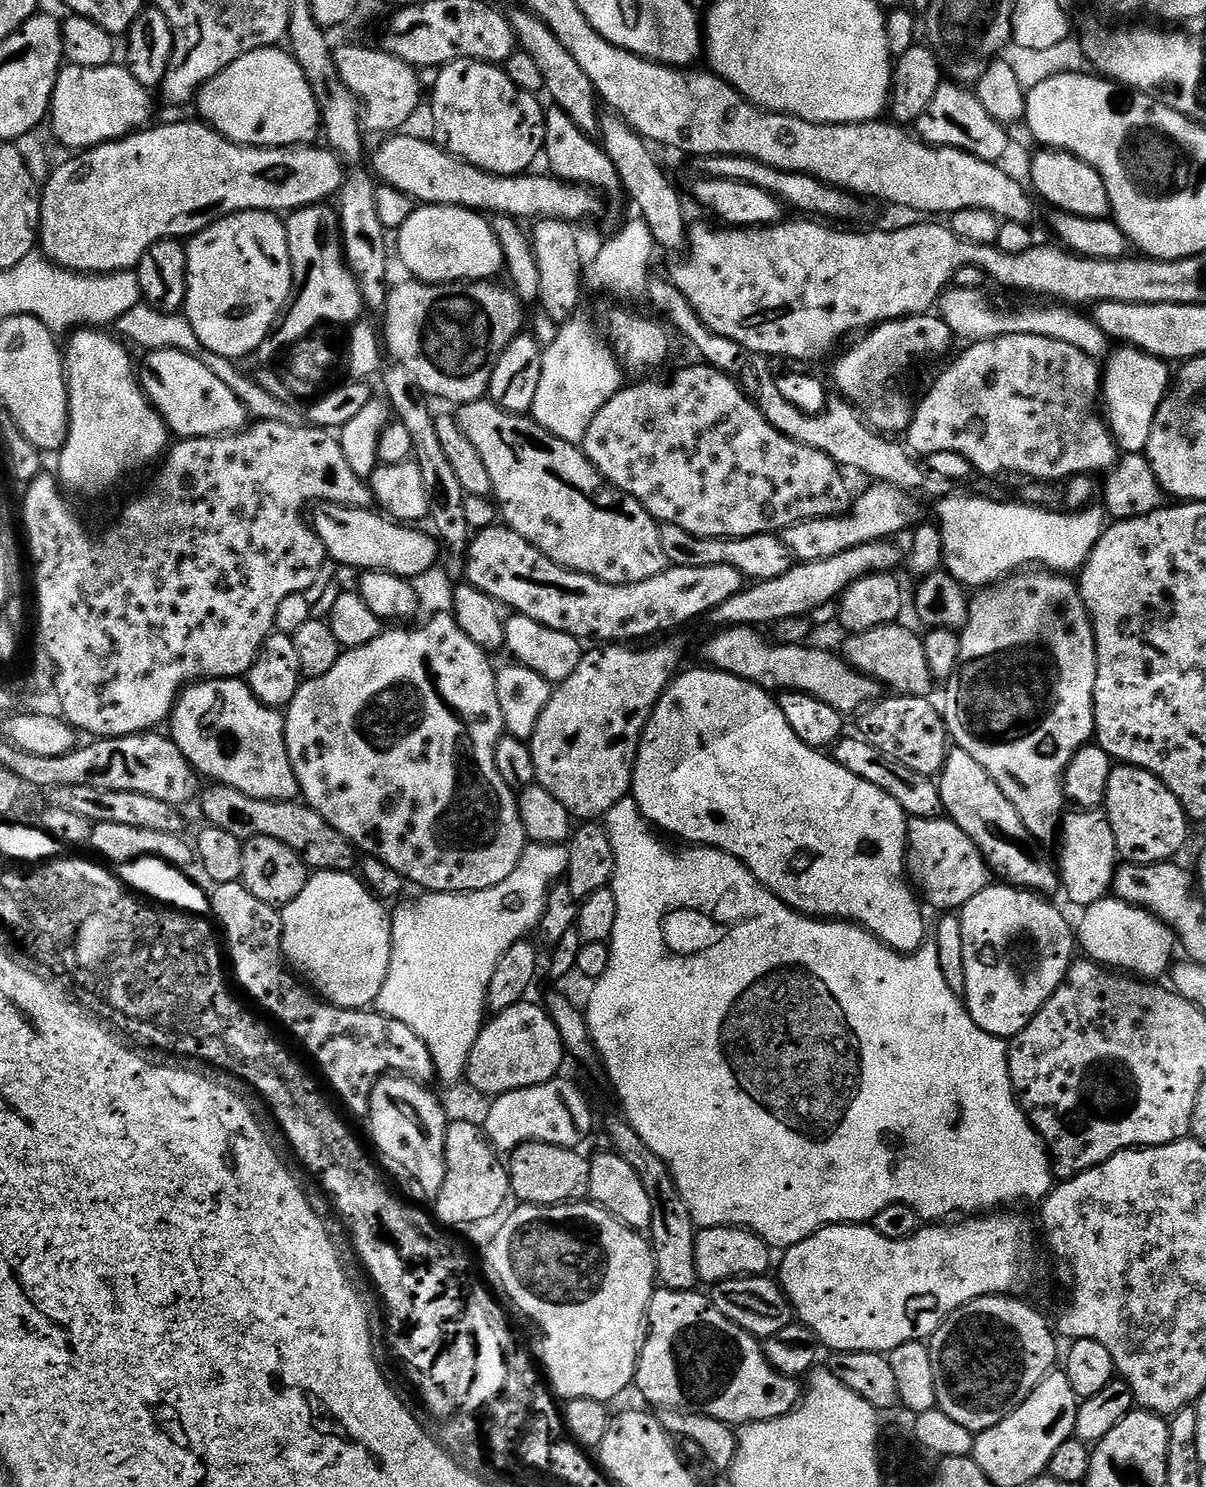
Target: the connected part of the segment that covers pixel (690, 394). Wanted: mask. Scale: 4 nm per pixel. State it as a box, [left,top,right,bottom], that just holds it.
[582,362,854,541]

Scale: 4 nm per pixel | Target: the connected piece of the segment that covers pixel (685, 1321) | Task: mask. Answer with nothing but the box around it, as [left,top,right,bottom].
[634,1287,802,1426]

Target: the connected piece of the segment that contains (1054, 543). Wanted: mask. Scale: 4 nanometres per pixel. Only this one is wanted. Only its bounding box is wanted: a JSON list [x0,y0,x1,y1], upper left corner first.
[938,494,1106,590]

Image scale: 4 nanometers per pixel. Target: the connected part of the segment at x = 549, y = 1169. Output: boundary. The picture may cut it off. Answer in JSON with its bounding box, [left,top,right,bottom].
[507,1140,590,1204]

